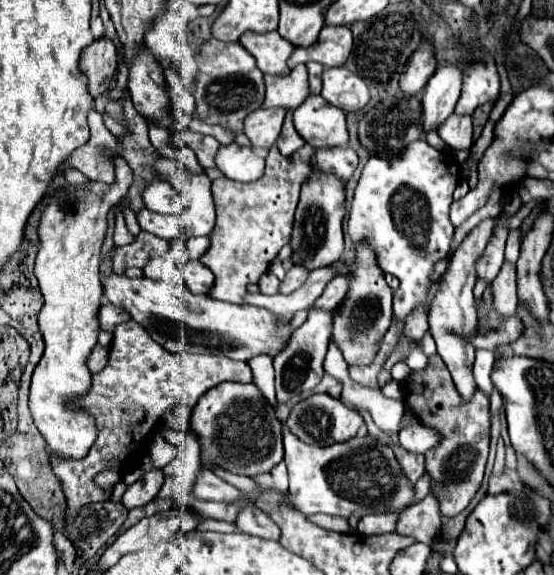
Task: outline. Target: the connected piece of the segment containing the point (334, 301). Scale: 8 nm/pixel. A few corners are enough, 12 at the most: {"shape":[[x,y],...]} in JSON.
{"shape":[[334,277],[322,297],[316,309],[334,309],[348,293],[348,277]]}

